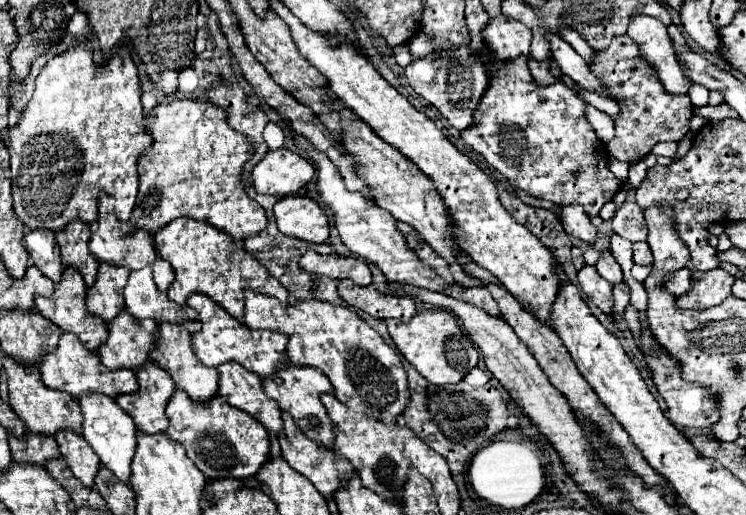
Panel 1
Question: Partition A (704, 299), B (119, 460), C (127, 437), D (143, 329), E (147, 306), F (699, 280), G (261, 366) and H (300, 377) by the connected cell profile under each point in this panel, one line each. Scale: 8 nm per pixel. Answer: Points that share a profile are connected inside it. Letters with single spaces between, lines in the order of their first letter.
A F
B C
D
E
G
H

